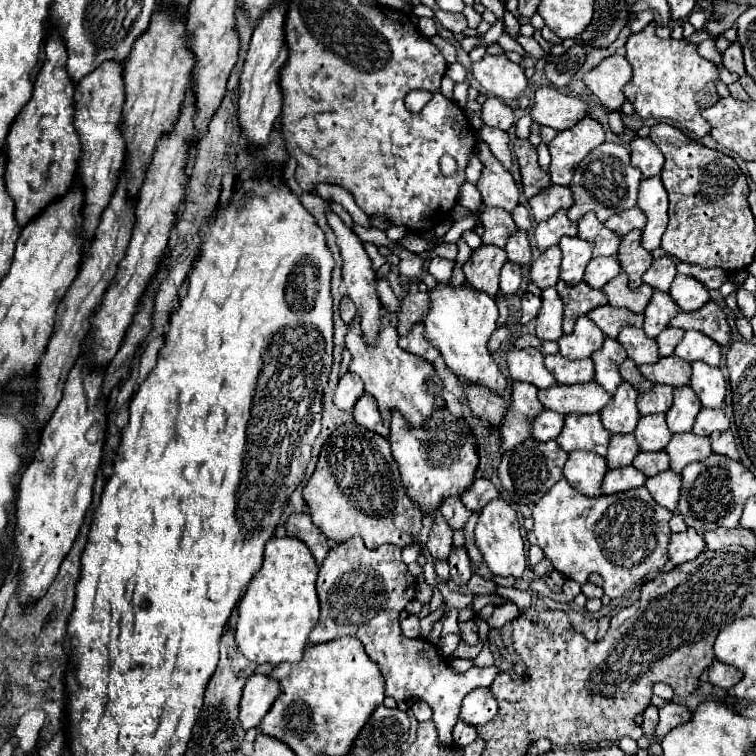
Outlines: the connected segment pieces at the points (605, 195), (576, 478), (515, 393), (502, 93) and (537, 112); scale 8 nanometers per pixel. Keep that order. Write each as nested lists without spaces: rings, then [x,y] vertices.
[[[601,143],[575,169],[569,185],[575,199],[573,207],[567,211],[569,219],[577,221],[587,211],[593,211],[599,221],[605,221],[623,209],[631,209],[637,199],[639,181],[641,175],[639,171],[635,171],[635,167],[631,167],[629,151],[621,143]]]
[[[585,451],[569,453],[567,463],[563,467],[563,477],[583,495],[593,497],[601,495],[601,481],[607,473],[607,463],[599,455],[591,455]]]
[[[513,383],[511,405],[499,429],[499,451],[505,453],[529,437],[529,419],[537,415],[543,405],[537,399],[537,389],[531,383]]]
[[[485,55],[471,65],[471,71],[483,89],[505,101],[517,99],[527,87],[523,67],[509,61],[505,55]]]
[[[539,87],[535,91],[533,101],[535,101],[531,107],[533,121],[539,125],[553,127],[557,131],[573,127],[579,119],[583,119],[589,113],[587,105],[581,99],[563,95],[555,87]]]

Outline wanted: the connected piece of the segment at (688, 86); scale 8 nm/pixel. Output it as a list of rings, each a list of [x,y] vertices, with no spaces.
[[[649,23],[643,31],[633,33],[625,43],[625,59],[633,67],[631,81],[623,87],[627,101],[635,107],[641,119],[673,119],[695,137],[709,133],[711,125],[701,117],[703,107],[717,103],[719,95],[715,91],[715,81],[719,77],[717,67],[699,57],[697,47],[687,41],[659,39],[655,35],[655,23]]]

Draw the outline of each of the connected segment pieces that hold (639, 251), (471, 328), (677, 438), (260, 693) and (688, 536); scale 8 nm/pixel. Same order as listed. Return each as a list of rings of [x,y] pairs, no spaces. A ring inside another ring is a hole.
[[[631,231],[631,233],[623,235],[619,251],[617,251],[621,271],[625,271],[629,275],[629,287],[631,289],[641,285],[641,275],[653,263],[651,253],[645,251],[643,247],[639,247],[639,233],[641,231]]]
[[[437,281],[435,289],[429,289],[429,311],[423,317],[425,339],[441,351],[447,367],[461,379],[471,379],[471,383],[483,383],[491,391],[505,389],[505,377],[501,375],[497,363],[487,351],[487,341],[495,331],[497,303],[487,293],[477,291],[469,285],[453,287],[451,281]]]
[[[679,433],[671,437],[665,453],[669,455],[671,471],[681,473],[685,465],[693,461],[703,461],[707,459],[707,455],[711,455],[711,441],[693,433]]]
[[[251,675],[243,687],[239,703],[239,723],[245,729],[257,727],[279,695],[277,681],[265,675]]]
[[[687,529],[685,533],[671,535],[671,541],[669,541],[669,559],[671,559],[673,565],[681,565],[685,561],[695,559],[703,549],[705,549],[703,537],[697,531]]]

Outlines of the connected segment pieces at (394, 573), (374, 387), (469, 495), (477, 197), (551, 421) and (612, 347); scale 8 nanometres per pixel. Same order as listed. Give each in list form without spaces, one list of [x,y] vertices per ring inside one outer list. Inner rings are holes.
[[[353,537],[345,543],[337,543],[329,553],[327,559],[319,567],[317,575],[317,595],[321,605],[319,621],[315,623],[313,631],[309,633],[309,643],[325,643],[335,637],[357,637],[365,647],[371,647],[369,655],[373,663],[379,665],[383,679],[385,679],[385,695],[393,697],[395,701],[409,701],[409,699],[423,699],[433,709],[433,723],[437,727],[437,737],[443,747],[449,747],[453,743],[451,729],[457,723],[459,707],[463,697],[479,687],[491,687],[495,675],[499,673],[497,667],[471,667],[467,673],[455,673],[451,671],[449,663],[443,661],[443,657],[437,653],[435,645],[425,639],[403,639],[401,627],[399,627],[399,613],[405,609],[409,601],[415,597],[415,579],[407,571],[407,565],[401,561],[401,549],[395,545],[381,545],[373,551],[369,551],[363,545],[363,539]]]
[[[381,305],[381,323],[379,323],[377,341],[375,341],[375,345],[367,345],[367,341],[363,339],[363,331],[361,331],[361,317],[359,317],[359,313],[355,315],[355,319],[349,323],[349,329],[345,335],[345,347],[353,357],[349,363],[349,371],[355,371],[361,377],[365,391],[375,397],[379,411],[385,417],[389,417],[391,411],[397,409],[403,413],[403,417],[413,427],[421,427],[431,417],[433,409],[445,405],[445,401],[441,397],[443,383],[437,377],[431,363],[427,363],[423,357],[403,351],[397,345],[399,335],[395,331],[393,317],[397,317],[397,315],[393,315],[391,311],[387,311]]]
[[[473,479],[473,483],[467,487],[467,491],[461,495],[461,501],[471,511],[481,511],[491,499],[497,499],[499,491],[489,479]]]
[[[465,181],[460,188],[458,203],[468,209],[480,207],[482,199],[477,186]]]
[[[547,409],[541,411],[531,423],[531,437],[543,443],[557,439],[559,431],[563,429],[563,419],[565,415],[559,415],[555,411],[547,411]]]
[[[605,339],[603,347],[599,351],[595,351],[595,355],[591,355],[591,359],[595,365],[595,381],[607,393],[613,395],[617,391],[617,387],[621,385],[619,365],[627,359],[627,353],[623,351],[623,347],[619,347],[619,341]]]

